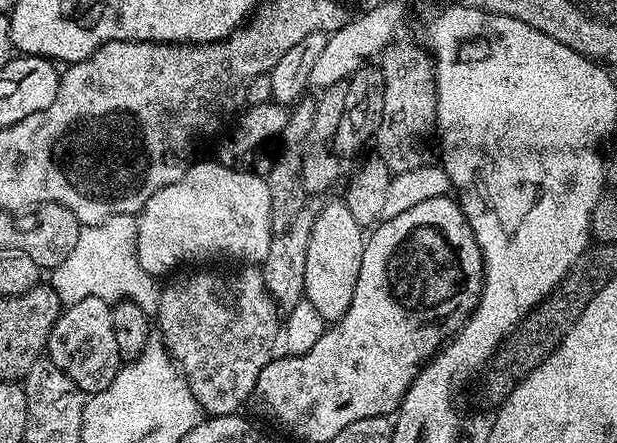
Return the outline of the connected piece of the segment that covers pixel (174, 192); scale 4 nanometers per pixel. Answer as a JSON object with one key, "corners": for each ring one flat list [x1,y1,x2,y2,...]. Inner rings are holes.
{"corners":[[212,159,202,162,201,165,200,162,194,163,186,171,186,175,182,175,182,179,178,179,178,183,170,183,166,187,159,189,154,195,150,195,150,199,136,217,136,223,138,263,141,264,142,270,150,273,156,279,160,279,163,273,169,272,168,274,171,274,176,271,171,271,171,269,176,269,179,265,186,264,187,261,208,261,211,257,233,257,236,261,244,261,240,263,263,263,266,259,266,251,270,251,270,243,274,236,270,217,270,194,267,190,265,178,252,171,243,173,240,167,221,165]]}

